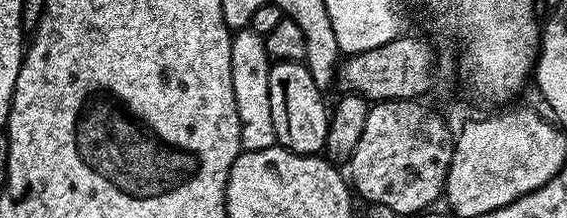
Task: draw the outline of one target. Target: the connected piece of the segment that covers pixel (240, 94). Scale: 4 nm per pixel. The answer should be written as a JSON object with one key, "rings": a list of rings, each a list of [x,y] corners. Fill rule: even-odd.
{"rings":[[[237,32],[232,35],[231,80],[235,88],[236,107],[239,108],[240,142],[242,150],[262,150],[277,145],[275,124],[271,115],[271,84],[269,68],[271,59],[265,39],[252,32]]]}

